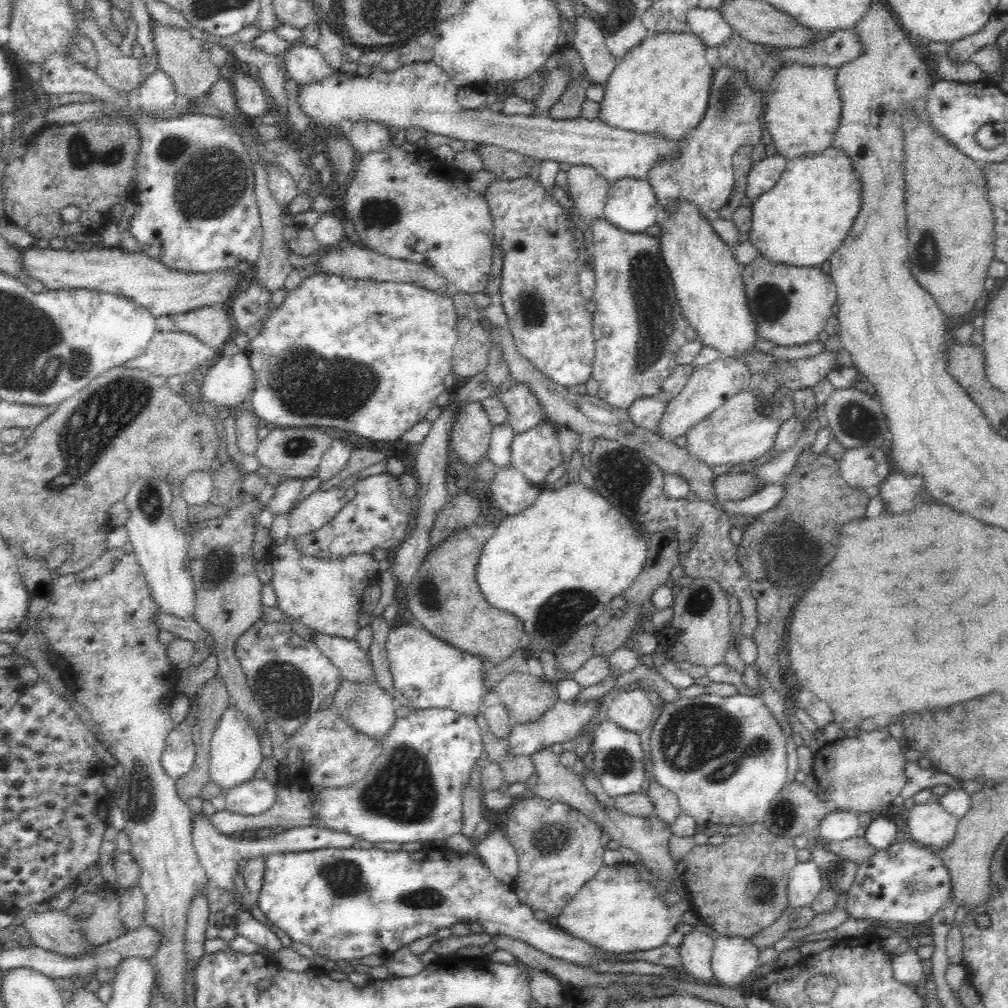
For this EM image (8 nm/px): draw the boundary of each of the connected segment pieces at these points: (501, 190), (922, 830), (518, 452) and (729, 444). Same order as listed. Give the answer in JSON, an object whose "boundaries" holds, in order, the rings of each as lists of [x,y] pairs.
{"boundaries":[[[[530,176],[515,178],[512,180],[504,180],[503,178],[493,178],[488,184],[488,188],[481,193],[482,197],[486,199],[488,203],[488,209],[490,209],[490,217],[492,217],[492,235],[494,235],[494,242],[492,247],[494,249],[500,249],[502,253],[502,281],[501,281],[501,304],[503,305],[505,314],[507,316],[506,330],[512,334],[515,348],[518,349],[520,355],[524,356],[529,363],[534,365],[534,368],[542,374],[542,376],[550,379],[553,383],[556,383],[563,387],[569,387],[576,389],[578,385],[585,384],[592,376],[593,362],[595,359],[594,343],[594,318],[593,314],[586,310],[586,300],[582,297],[581,287],[579,284],[579,253],[581,244],[578,242],[574,233],[570,230],[569,221],[566,219],[568,213],[567,209],[562,207],[558,201],[550,196],[548,191],[539,183],[537,179]]],[[[918,804],[910,810],[908,836],[921,846],[939,846],[945,849],[956,834],[959,820],[940,804]]],[[[542,422],[534,428],[514,435],[511,444],[511,466],[533,485],[542,484],[562,462],[556,427]]],[[[741,392],[724,402],[714,413],[694,424],[685,433],[688,455],[712,468],[721,464],[741,466],[768,453],[783,422],[776,413],[760,414],[760,410],[756,408],[761,401],[761,398],[753,394]]]]}

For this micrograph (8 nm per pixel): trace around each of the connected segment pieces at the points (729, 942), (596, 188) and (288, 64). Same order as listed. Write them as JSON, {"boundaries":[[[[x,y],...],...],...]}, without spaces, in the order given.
{"boundaries":[[[[716,935],[711,954],[713,984],[740,986],[758,966],[760,950],[746,937]]],[[[572,165],[567,171],[567,184],[576,213],[587,228],[591,229],[595,220],[603,218],[610,182],[598,175],[594,167]]],[[[295,43],[280,58],[282,69],[288,71],[298,85],[318,82],[335,74],[315,46]]]]}

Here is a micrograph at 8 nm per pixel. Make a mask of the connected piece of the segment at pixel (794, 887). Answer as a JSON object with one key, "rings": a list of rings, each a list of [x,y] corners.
{"rings":[[[812,860],[798,861],[788,876],[788,904],[794,909],[809,906],[822,890],[825,881],[818,865]]]}

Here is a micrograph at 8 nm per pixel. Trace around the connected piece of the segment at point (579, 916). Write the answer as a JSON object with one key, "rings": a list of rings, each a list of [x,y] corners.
{"rings":[[[620,862],[602,865],[599,872],[562,908],[556,916],[556,924],[600,950],[620,954],[662,946],[678,926],[682,912],[687,910],[692,910],[688,898],[682,898],[679,903],[667,908],[664,898],[656,895],[650,882],[636,872],[634,864]]]}

